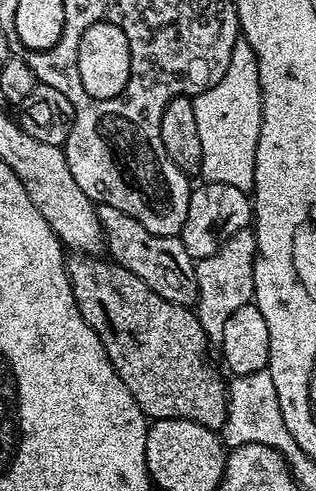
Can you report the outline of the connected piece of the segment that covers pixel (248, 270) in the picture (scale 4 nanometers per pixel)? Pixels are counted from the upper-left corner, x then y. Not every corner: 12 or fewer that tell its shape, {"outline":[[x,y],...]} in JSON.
{"outline":[[234,233],[195,260],[194,310],[219,340],[234,309],[253,302],[256,237]]}

